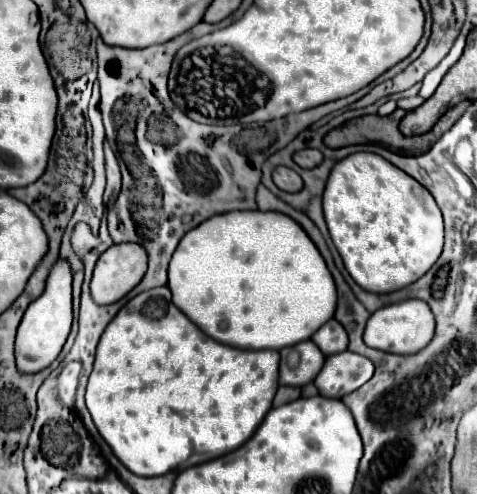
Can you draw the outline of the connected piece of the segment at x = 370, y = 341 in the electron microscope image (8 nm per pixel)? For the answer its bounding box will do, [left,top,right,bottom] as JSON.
[364,299,436,355]

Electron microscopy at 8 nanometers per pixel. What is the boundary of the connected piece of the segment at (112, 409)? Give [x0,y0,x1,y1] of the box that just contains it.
[86,287,280,477]

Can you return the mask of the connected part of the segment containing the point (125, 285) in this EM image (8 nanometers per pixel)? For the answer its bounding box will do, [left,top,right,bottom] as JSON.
[90,243,148,305]

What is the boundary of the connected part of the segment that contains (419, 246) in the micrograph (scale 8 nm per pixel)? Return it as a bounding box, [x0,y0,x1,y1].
[324,153,444,293]

